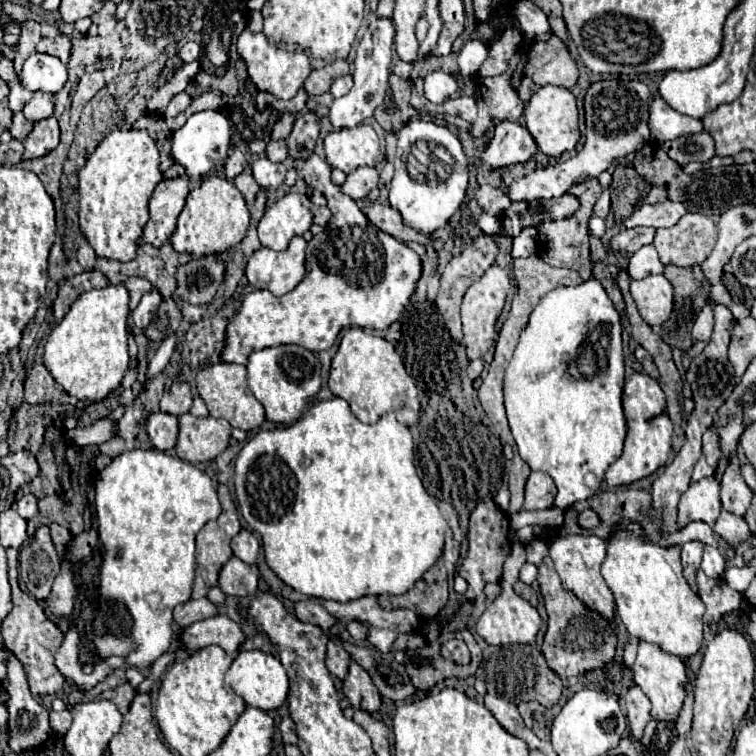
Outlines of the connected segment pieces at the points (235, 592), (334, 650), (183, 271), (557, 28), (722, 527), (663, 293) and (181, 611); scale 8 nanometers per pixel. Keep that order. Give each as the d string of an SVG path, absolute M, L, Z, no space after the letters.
M231 556L219 572L219 588L227 596L251 596L257 590L257 572L237 556Z
M329 640L329 644L327 644L327 668L329 668L331 676L337 676L339 680L343 680L347 676L349 662L351 662L349 654L339 644Z
M217 254L195 258L175 272L175 294L189 304L209 304L225 282L225 264Z
M549 18L549 22L551 22L551 26L553 26L553 34L559 36L561 42L563 42L563 44L567 46L567 50L569 50L569 34L567 34L567 28L565 28L563 18Z
M721 510L721 516L717 520L717 524L713 526L713 530L731 546L739 548L739 544L745 542L745 538L749 536L749 528L745 526L743 518L737 518L735 514L729 514L727 510Z
M663 274L647 276L643 280L631 280L631 296L633 296L633 300L635 300L637 308L639 308L641 318L649 326L663 324L671 316L671 310L673 310L673 286L671 286L671 282Z
M191 598L173 610L173 620L179 626L189 626L197 620L205 620L205 618L211 618L215 614L217 614L217 608L213 602L209 602L207 598L197 598L197 600Z

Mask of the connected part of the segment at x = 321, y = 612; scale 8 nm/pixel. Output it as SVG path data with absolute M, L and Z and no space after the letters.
M309 598L309 600L301 600L295 604L295 616L301 622L311 622L323 630L329 630L337 620L321 606L319 600Z

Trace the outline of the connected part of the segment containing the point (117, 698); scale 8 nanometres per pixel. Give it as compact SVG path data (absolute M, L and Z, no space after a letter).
M125 682L125 684L117 686L117 688L111 692L111 698L109 698L109 700L117 706L117 710L119 710L121 714L127 714L133 696L135 696L135 688L133 688L129 682Z

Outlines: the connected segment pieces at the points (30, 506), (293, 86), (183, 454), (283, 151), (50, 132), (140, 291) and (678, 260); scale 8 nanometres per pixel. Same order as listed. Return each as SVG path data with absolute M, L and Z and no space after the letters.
M25 494L25 496L17 502L17 512L19 512L25 520L33 518L33 516L37 514L37 498L31 496L31 494Z
M249 30L241 32L237 38L237 52L245 60L249 76L255 82L255 86L263 92L269 92L269 94L281 98L281 100L293 98L297 94L297 90L303 86L303 82L307 80L307 76L311 74L311 64L303 50L287 52L287 50L275 48L267 42L267 38L263 34L255 34Z
M193 414L179 416L179 438L175 452L181 460L191 464L217 458L231 438L231 424L223 418L195 418Z
M271 140L265 148L265 154L271 162L283 162L287 158L287 144L285 140Z
M51 116L37 122L29 132L29 136L23 140L23 146L25 146L23 160L41 158L51 150L55 150L57 144L59 144L59 124L57 124L57 118Z
M129 278L129 280L125 282L125 286L127 286L129 294L131 294L131 302L129 302L129 308L131 308L131 310L137 308L137 304L139 304L139 300L141 300L143 294L155 290L155 286L153 286L149 280L145 280L145 278Z
M685 214L675 226L659 228L655 232L653 246L659 252L659 260L665 266L669 266L669 264L673 264L673 266L695 266L695 264L703 264L707 260L715 242L717 242L717 226L709 216Z

